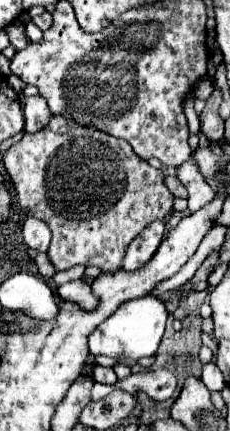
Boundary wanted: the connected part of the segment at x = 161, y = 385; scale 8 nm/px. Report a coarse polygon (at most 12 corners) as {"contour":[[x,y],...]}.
{"contour":[[167,369],[117,381],[129,393],[145,391],[155,401],[173,395],[177,383]]}

